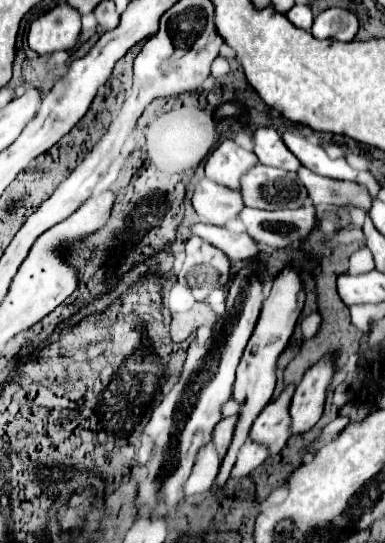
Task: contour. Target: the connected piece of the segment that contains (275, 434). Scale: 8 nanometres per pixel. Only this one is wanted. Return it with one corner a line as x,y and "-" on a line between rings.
286,387
284,393
268,403
262,413
258,415
258,419
252,423
250,429
250,439
262,447
268,449
270,457
280,455
282,447
288,441
288,405
292,399
294,387

